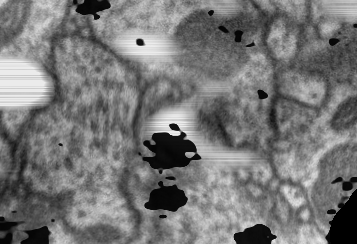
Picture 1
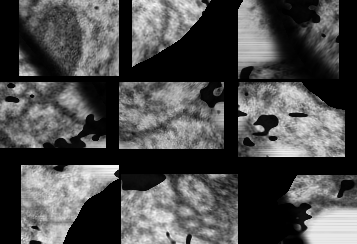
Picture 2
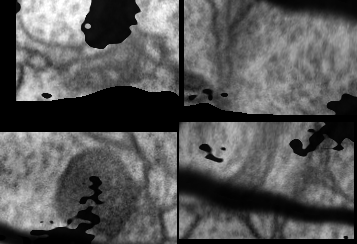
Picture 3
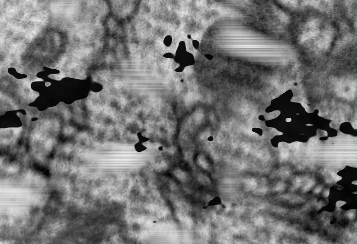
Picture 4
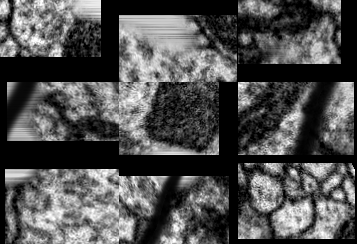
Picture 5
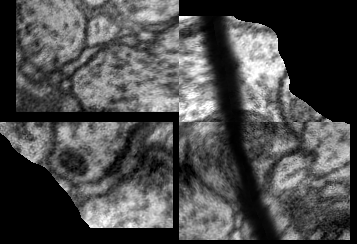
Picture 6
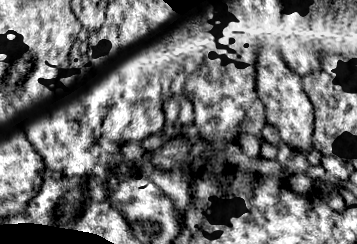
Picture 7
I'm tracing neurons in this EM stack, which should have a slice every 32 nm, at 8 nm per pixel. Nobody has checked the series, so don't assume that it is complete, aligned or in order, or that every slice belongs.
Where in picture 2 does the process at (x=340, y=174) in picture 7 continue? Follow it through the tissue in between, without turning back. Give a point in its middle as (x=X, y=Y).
(x=11, y=107)

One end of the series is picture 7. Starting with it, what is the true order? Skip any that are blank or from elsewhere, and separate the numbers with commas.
7, 2, 4, 1, 6, 3, 5

